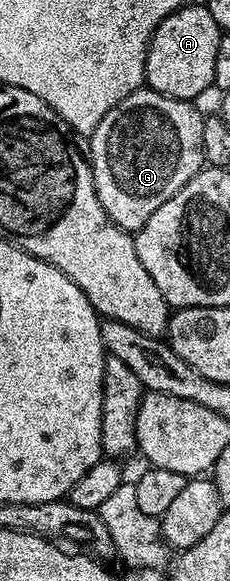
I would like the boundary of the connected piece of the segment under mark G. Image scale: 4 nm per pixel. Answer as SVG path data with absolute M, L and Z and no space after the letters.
M139 89L108 109L100 125L96 125L88 137L88 158L96 197L100 197L104 213L108 213L108 217L121 231L138 232L144 221L148 221L148 217L152 217L152 213L156 213L156 209L160 209L168 197L180 193L180 189L184 189L184 185L188 185L188 181L192 181L192 177L202 170L206 163L202 124L204 115L194 106L193 102L184 99L173 99L158 91Z

